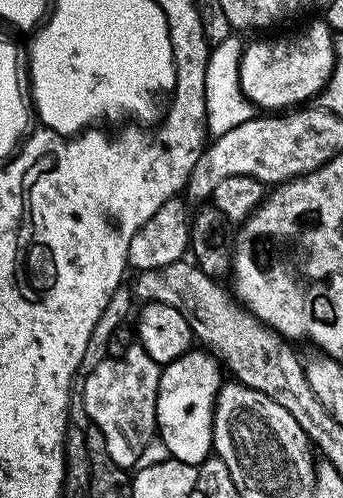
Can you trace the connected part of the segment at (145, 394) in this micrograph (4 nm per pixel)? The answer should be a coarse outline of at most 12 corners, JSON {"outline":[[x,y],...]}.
{"outline":[[140,344],[82,387],[111,462],[136,469],[157,432],[162,365]]}

